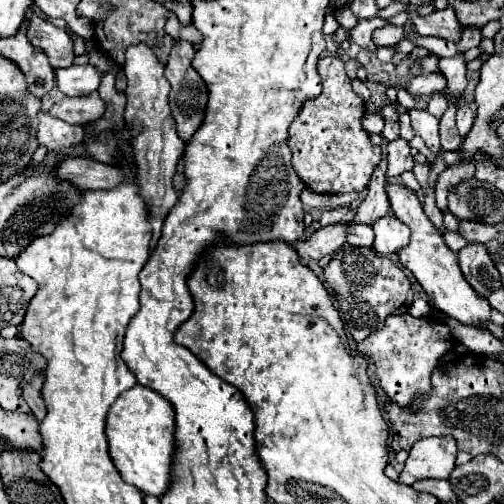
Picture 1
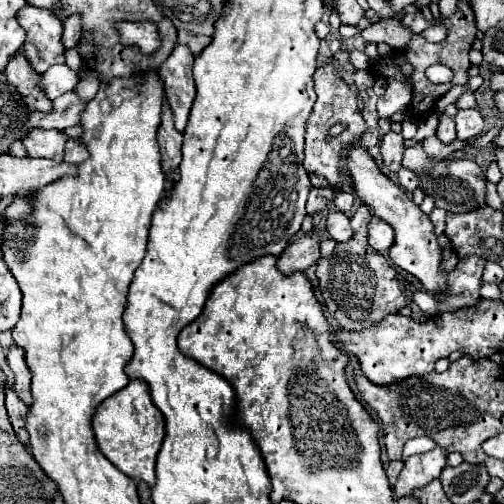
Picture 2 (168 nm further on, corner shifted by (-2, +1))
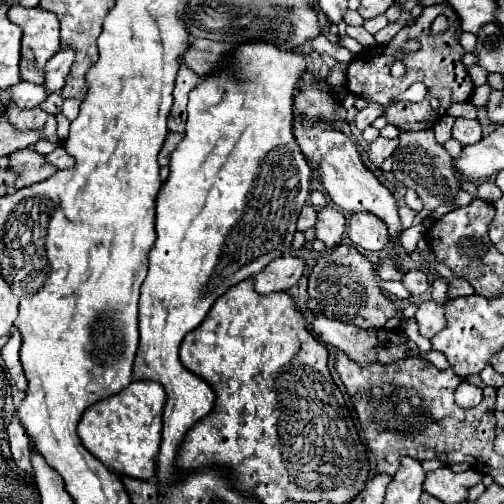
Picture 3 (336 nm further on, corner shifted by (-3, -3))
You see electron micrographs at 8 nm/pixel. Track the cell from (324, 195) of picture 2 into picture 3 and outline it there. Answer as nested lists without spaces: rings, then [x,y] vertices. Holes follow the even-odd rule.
[[[305,205],[299,219],[297,219],[297,231],[307,231],[315,225],[315,209],[311,205]]]

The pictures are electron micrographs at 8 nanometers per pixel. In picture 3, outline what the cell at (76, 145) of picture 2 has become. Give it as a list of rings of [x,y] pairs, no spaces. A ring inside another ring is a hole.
[[[57,147],[55,151],[51,151],[51,153],[47,155],[47,163],[51,163],[51,165],[57,167],[57,169],[69,169],[69,167],[73,167],[75,159],[71,159],[71,155],[67,155],[67,153],[63,151],[63,147]]]

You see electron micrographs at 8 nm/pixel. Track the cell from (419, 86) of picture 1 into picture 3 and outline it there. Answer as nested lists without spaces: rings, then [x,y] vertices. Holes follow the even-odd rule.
[[[369,103],[365,109],[361,109],[357,115],[355,115],[355,127],[359,129],[359,131],[363,131],[367,125],[371,125],[377,117],[381,117],[381,113],[383,113],[383,107],[379,107],[377,103]]]

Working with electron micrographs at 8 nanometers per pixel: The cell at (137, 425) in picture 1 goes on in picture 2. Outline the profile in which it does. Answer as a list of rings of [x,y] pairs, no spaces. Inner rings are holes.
[[[130,381],[124,389],[108,397],[92,419],[92,429],[100,451],[112,461],[124,475],[134,481],[144,481],[150,487],[156,483],[156,457],[166,435],[166,423],[162,411],[152,403],[150,389],[144,381]]]

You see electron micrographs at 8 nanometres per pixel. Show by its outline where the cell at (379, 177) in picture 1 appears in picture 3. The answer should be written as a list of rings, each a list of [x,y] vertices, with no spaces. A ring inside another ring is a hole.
[[[349,245],[335,247],[317,259],[309,273],[307,291],[323,315],[361,329],[379,329],[395,315],[395,305],[383,295],[377,283],[377,267]]]

